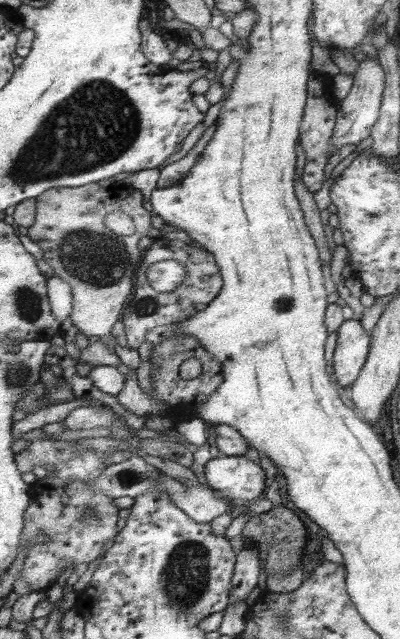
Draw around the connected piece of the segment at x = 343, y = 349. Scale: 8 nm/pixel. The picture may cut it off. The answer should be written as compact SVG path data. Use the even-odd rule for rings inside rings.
M346 320L337 331L337 346L333 357L334 375L340 380L342 390L346 394L349 387L359 379L371 352L372 334L364 329L360 320Z

